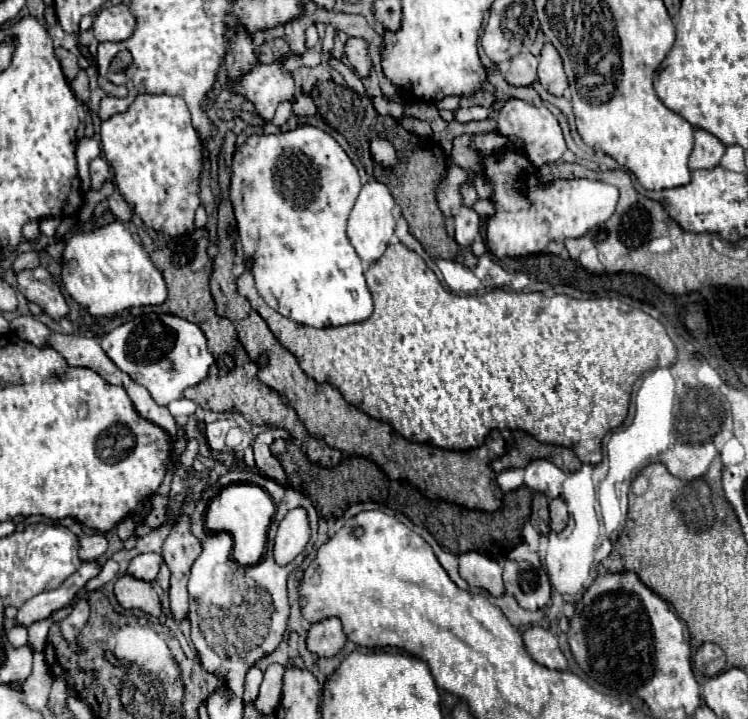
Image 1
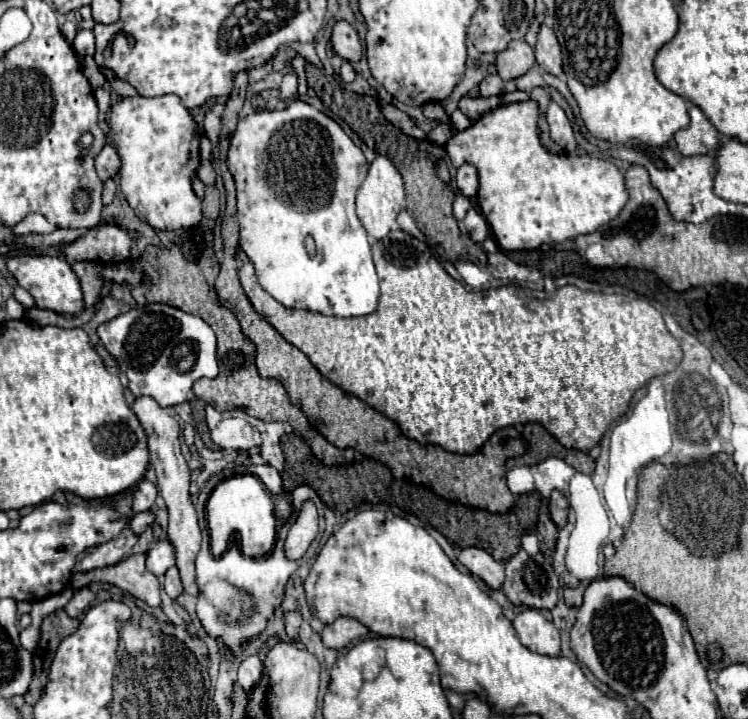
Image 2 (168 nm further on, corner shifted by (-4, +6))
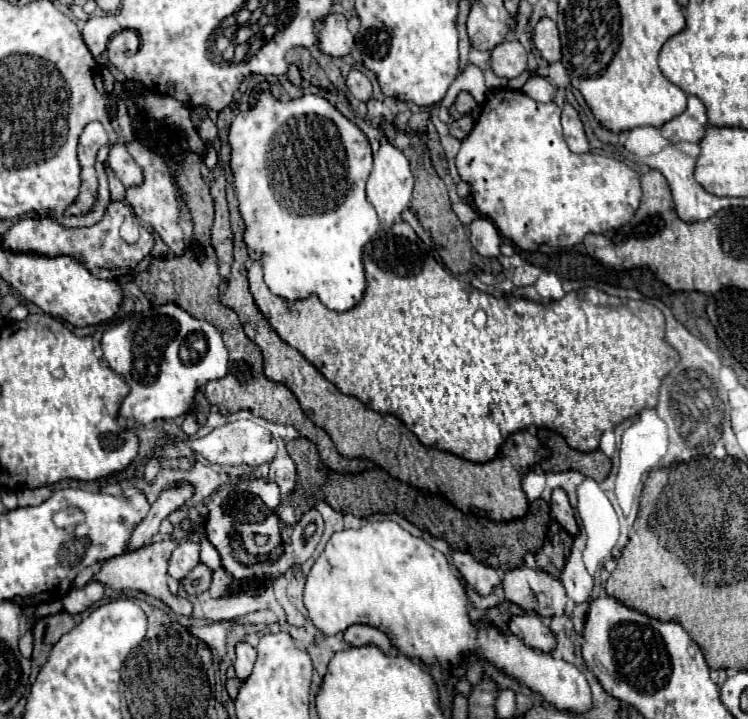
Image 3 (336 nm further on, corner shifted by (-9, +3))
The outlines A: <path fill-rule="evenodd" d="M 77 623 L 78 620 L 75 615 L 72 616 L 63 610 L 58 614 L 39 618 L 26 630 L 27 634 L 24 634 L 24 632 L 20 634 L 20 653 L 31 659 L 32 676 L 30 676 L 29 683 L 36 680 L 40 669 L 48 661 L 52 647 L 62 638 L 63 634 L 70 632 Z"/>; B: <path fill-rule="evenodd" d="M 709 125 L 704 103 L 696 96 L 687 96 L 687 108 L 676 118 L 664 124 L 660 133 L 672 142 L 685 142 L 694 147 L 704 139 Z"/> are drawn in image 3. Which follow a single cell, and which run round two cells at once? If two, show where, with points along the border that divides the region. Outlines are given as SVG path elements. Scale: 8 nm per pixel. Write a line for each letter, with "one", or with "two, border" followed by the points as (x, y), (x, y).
A: two, border (29, 628), (32, 634), (31, 658)
B: one

